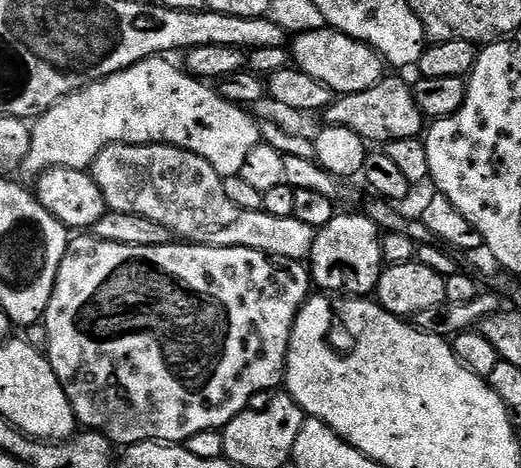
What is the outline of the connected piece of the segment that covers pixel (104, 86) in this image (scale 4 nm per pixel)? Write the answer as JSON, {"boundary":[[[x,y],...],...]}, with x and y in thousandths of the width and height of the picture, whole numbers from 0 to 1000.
{"boundary":[[[315,120],[282,124],[98,226],[60,263],[58,325],[36,370],[67,385],[104,359],[167,365],[188,325],[219,303],[240,303],[340,312],[388,333],[424,380],[455,378],[472,333],[501,310],[493,259],[470,229],[436,218],[405,182],[322,130]]]}

